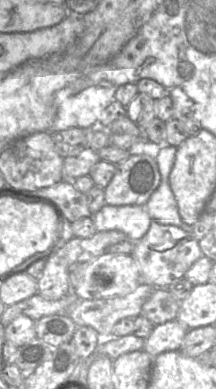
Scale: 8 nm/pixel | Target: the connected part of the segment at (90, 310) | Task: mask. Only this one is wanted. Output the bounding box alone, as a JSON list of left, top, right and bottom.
[66,281,155,338]

